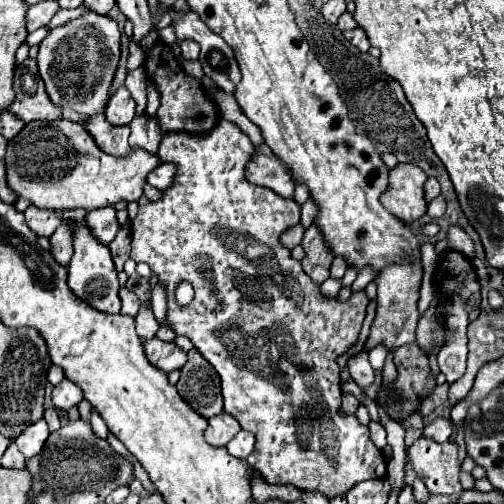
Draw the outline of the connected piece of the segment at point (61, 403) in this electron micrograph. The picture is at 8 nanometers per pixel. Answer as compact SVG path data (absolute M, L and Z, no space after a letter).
M64 378L58 386L54 386L54 392L52 392L52 402L56 408L72 408L76 406L78 402L82 400L82 390L78 384L74 384L72 380Z

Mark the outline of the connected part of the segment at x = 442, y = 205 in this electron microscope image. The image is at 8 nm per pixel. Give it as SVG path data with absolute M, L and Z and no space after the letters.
M438 196L438 198L434 198L430 204L428 204L428 216L430 218L440 218L442 214L444 214L444 210L446 210L446 202L444 202L444 198L442 196Z

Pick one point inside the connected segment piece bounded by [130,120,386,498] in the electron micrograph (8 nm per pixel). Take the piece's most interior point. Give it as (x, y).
(257, 317)

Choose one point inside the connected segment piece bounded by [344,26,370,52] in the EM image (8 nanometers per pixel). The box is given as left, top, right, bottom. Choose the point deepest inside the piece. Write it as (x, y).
(357, 37)

